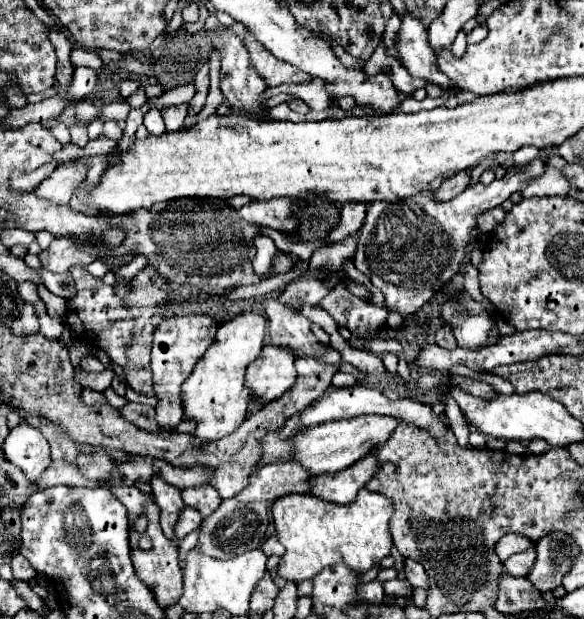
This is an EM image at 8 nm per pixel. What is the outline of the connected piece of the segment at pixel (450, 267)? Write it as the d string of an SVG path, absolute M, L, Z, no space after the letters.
M536 155L524 169L512 167L502 179L494 179L490 185L478 183L466 187L466 191L446 203L436 203L432 199L434 193L420 193L418 197L406 197L406 201L370 203L354 255L356 269L368 275L372 285L384 293L388 309L396 309L402 315L416 313L458 273L476 217L486 209L502 205L512 193L522 191L528 181L540 177L546 161L548 157Z

